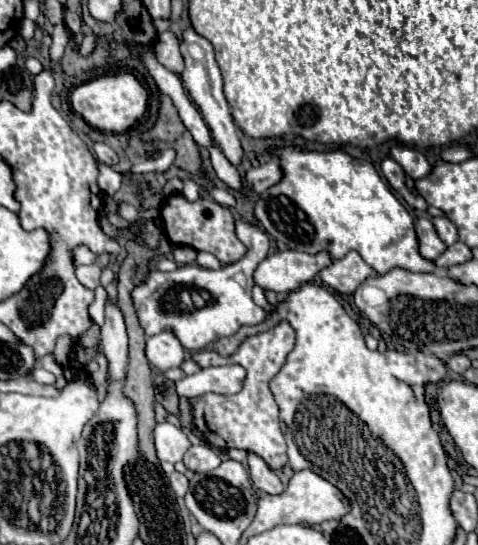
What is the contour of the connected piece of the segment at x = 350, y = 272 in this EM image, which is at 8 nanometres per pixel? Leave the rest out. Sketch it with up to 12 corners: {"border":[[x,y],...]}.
{"border":[[358,252],[320,272],[338,294],[354,290],[376,272]]}

